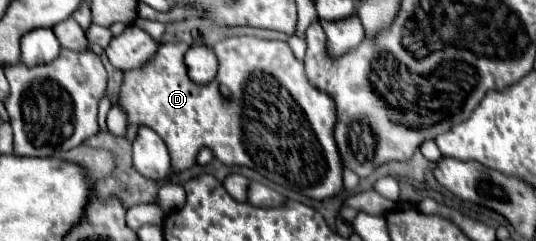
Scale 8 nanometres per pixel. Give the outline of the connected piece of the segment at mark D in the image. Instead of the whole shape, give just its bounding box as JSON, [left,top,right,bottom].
[118,36,342,200]

